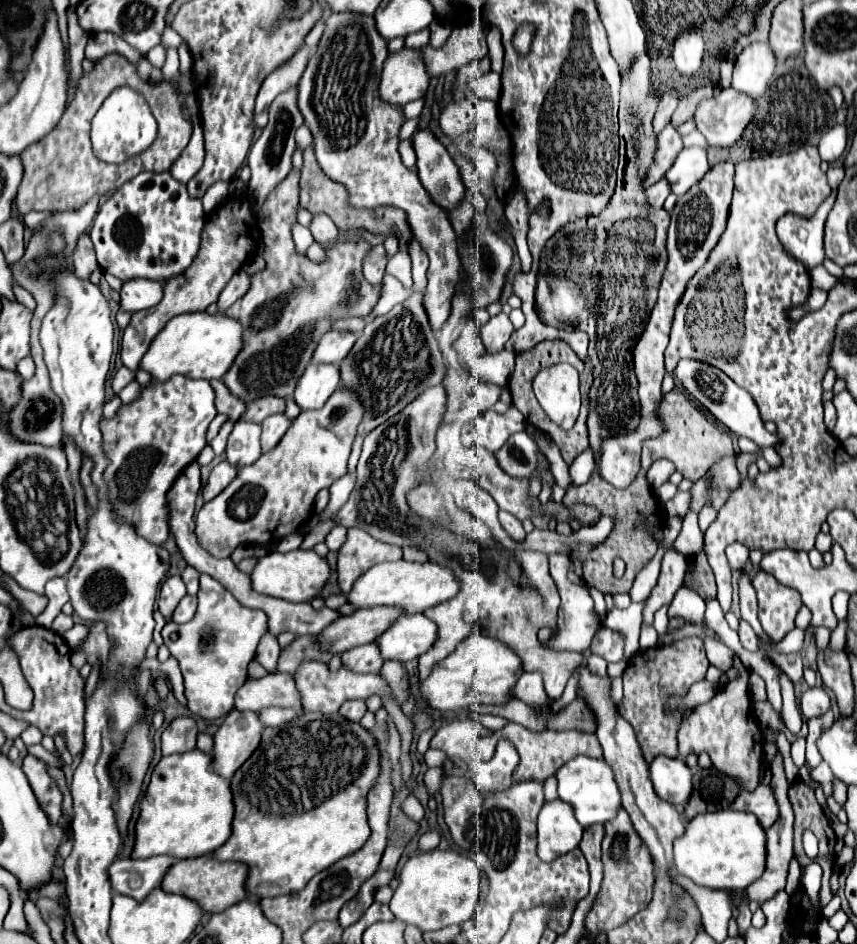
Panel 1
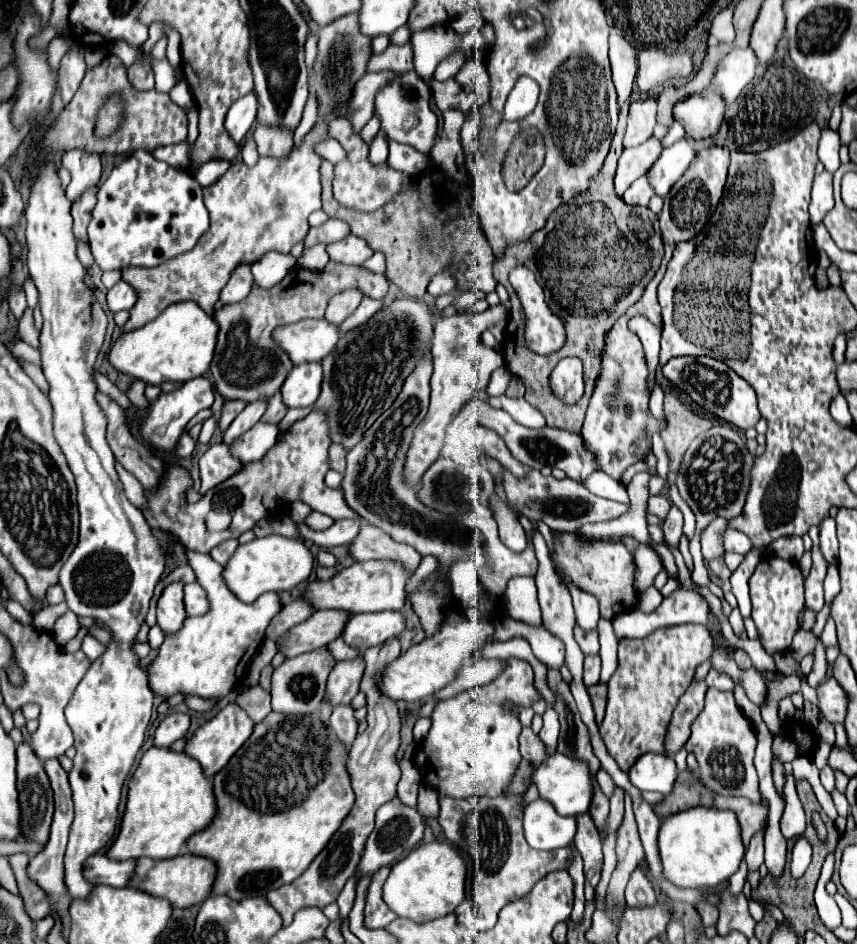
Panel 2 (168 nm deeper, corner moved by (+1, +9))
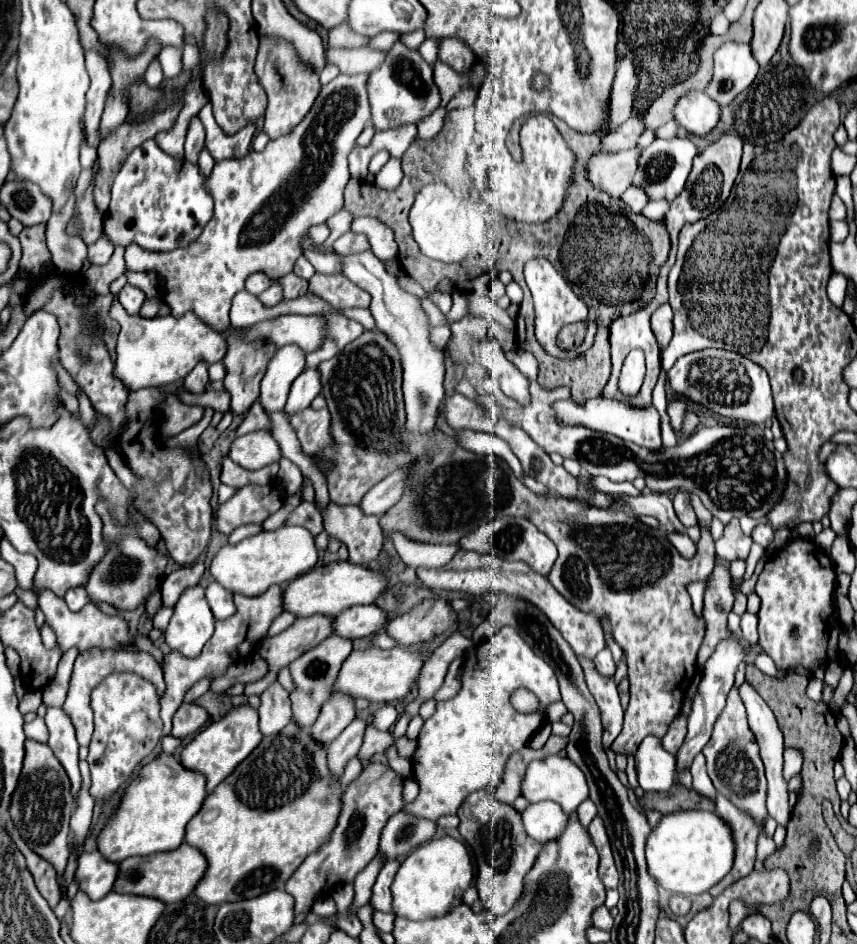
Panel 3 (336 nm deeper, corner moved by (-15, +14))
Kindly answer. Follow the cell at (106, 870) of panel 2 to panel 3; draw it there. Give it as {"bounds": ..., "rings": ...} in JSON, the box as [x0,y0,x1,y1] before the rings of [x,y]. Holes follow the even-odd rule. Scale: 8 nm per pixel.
{"bounds":[76,852,118,900],"rings":[[[84,852],[78,858],[78,868],[76,868],[76,882],[78,888],[88,894],[90,900],[100,900],[104,898],[116,880],[118,866],[104,860],[98,852]]]}

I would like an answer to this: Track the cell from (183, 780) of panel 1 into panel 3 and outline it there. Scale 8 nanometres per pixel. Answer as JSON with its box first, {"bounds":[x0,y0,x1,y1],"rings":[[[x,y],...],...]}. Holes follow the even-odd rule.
{"bounds":[96,754,206,862],"rings":[[[162,754],[142,766],[140,774],[124,790],[120,804],[108,816],[102,832],[96,836],[96,848],[104,860],[122,862],[130,856],[148,856],[174,850],[184,840],[186,824],[198,814],[206,798],[204,776],[180,766],[172,754]]]}

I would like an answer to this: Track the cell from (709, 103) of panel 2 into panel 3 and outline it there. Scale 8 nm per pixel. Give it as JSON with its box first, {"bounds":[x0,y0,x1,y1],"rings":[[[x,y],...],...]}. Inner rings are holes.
{"bounds":[674,92,720,136],"rings":[[[688,92],[676,102],[674,120],[686,132],[706,136],[720,120],[720,106],[704,92]]]}

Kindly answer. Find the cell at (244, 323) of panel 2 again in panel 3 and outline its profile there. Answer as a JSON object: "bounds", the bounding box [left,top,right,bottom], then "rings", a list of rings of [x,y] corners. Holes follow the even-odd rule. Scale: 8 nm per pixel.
{"bounds":[224,336,274,414],"rings":[[[238,336],[228,338],[228,352],[224,356],[228,374],[224,378],[224,388],[232,396],[232,414],[248,412],[248,408],[258,400],[260,380],[274,352],[274,344],[266,344],[260,340],[246,344]]]}

